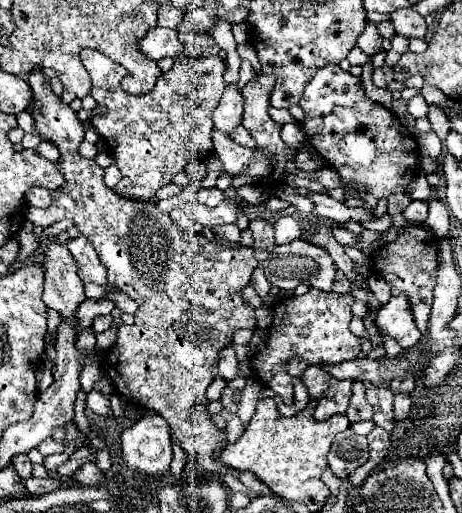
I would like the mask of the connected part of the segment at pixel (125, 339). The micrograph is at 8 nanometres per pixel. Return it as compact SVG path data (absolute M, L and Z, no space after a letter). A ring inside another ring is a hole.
M32 68L28 84L34 92L34 128L40 140L48 140L58 148L60 158L54 164L60 168L64 184L50 192L54 198L52 206L28 208L26 218L42 228L72 218L94 244L108 270L108 282L138 304L134 324L118 328L116 344L104 356L106 374L112 378L116 390L132 404L154 408L168 420L170 428L180 434L178 444L196 468L216 476L230 472L252 492L274 496L252 472L236 472L212 458L216 446L226 436L214 426L206 408L206 388L214 380L220 350L232 346L236 330L256 328L254 308L242 298L242 290L250 284L250 276L258 266L252 246L226 248L210 242L202 232L188 234L178 230L174 220L160 212L154 202L118 196L104 184L104 170L78 152L84 140L84 126L78 114L50 90L48 78L40 68ZM186 426L190 428L190 438L184 438L182 430Z

